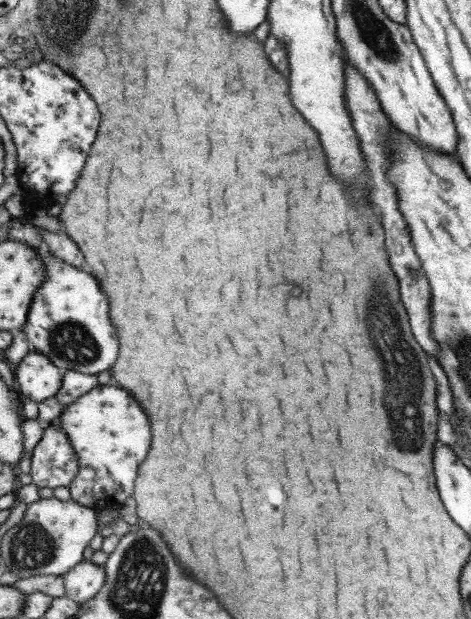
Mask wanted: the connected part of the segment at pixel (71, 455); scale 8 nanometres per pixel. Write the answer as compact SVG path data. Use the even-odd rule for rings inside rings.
M57 420L45 429L32 455L31 475L38 487L71 487L82 471L80 454Z

